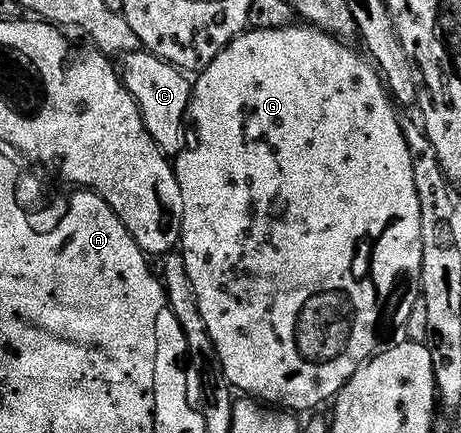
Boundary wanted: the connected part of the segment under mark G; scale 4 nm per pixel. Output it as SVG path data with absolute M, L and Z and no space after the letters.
M295 23L283 29L273 29L272 31L250 29L235 38L210 66L197 74L190 94L188 117L192 122L193 132L194 129L198 132L198 149L187 148L179 153L173 162L174 174L180 183L180 195L184 195L184 219L182 220L180 252L184 263L188 267L188 279L192 279L192 287L196 291L196 299L200 303L200 315L204 315L204 327L208 327L208 335L214 344L216 360L222 367L222 374L226 376L227 382L235 390L238 388L242 392L239 394L245 395L250 399L257 399L271 407L281 407L286 411L314 409L317 405L324 404L325 401L327 403L333 402L337 398L339 391L348 383L348 379L352 379L352 374L355 371L360 371L360 367L366 364L370 358L393 350L400 334L405 332L412 309L421 296L422 243L420 200L417 199L416 182L413 179L412 154L409 151L408 143L405 141L405 135L402 133L399 110L390 96L390 91L386 87L382 74L361 52L358 54L354 48L353 44L339 41L337 37L324 32L323 29L316 29L313 25L305 23Z

